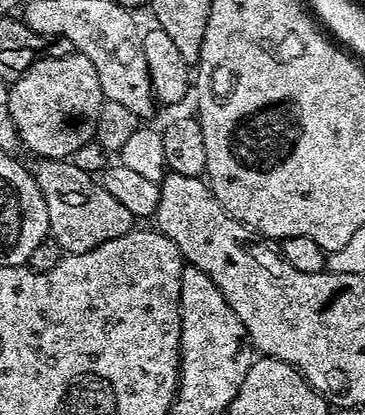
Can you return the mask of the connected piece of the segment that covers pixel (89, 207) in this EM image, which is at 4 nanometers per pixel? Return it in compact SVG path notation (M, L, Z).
M36 158L31 163L30 169L36 178L38 188L42 188L46 200L46 212L48 213L49 235L64 250L65 254L81 254L98 248L98 244L106 244L106 240L114 240L134 228L134 219L110 192L93 175L82 171L75 166L72 160L61 160L59 158Z

